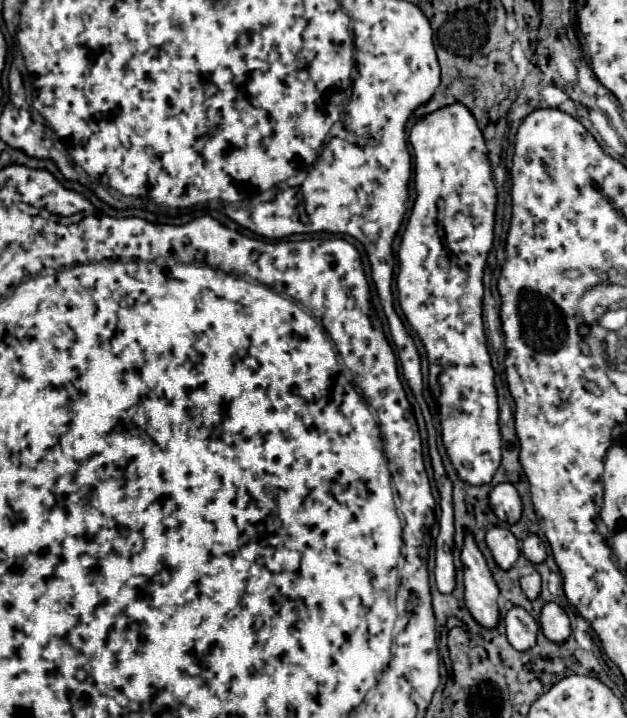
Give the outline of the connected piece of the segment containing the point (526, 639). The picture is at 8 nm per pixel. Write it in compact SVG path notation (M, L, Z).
M513 607L507 613L505 627L507 627L507 639L513 649L527 651L537 643L539 623L523 607Z

